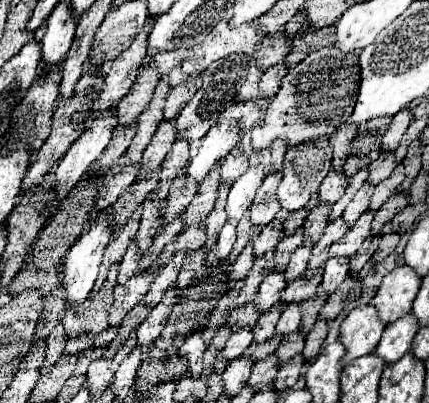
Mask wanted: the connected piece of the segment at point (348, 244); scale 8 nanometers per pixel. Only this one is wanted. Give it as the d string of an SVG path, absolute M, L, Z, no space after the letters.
M365 212L361 214L361 218L349 228L349 232L335 244L331 244L329 252L331 256L345 256L345 258L351 258L363 244L363 240L369 236L369 228L371 228L371 220L373 220L373 214L371 212Z

